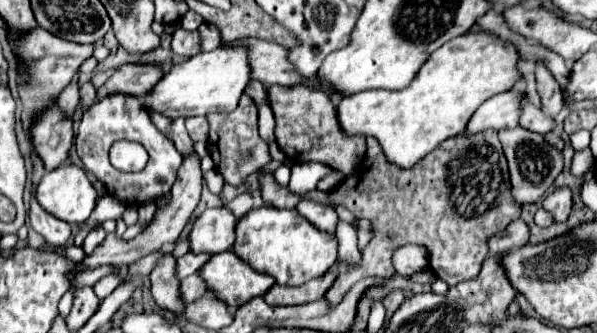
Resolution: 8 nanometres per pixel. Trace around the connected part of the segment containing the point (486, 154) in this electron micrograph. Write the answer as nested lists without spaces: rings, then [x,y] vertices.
[[[481,130],[477,134],[457,134],[449,140],[441,142],[421,164],[415,164],[413,168],[397,168],[395,164],[389,164],[385,160],[385,152],[381,150],[379,142],[369,136],[367,138],[367,154],[361,160],[361,164],[355,168],[353,174],[349,174],[341,186],[333,192],[321,192],[313,190],[307,192],[305,198],[315,200],[319,204],[343,204],[355,218],[367,218],[373,224],[373,238],[371,242],[361,250],[361,262],[347,264],[339,262],[339,276],[337,282],[331,286],[331,290],[325,294],[325,298],[335,304],[339,302],[345,292],[359,280],[367,276],[385,276],[393,278],[395,268],[391,264],[391,256],[395,248],[403,244],[421,244],[429,250],[429,266],[437,278],[447,282],[449,286],[455,286],[463,280],[477,278],[477,272],[481,272],[481,264],[489,254],[487,240],[495,234],[501,234],[513,220],[521,216],[521,206],[513,200],[511,194],[511,180],[509,180],[509,168],[505,162],[505,154],[501,148],[501,142],[497,138],[495,130]]]

